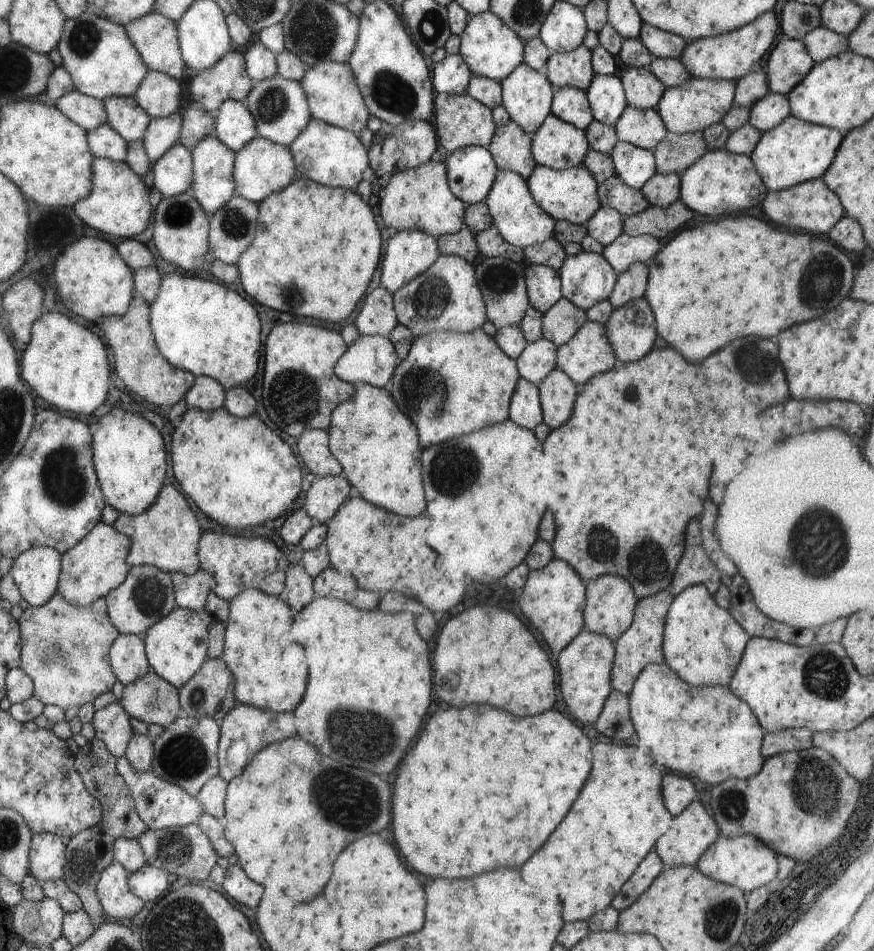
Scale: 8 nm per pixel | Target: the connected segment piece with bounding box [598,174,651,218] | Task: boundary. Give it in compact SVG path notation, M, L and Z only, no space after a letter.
M616 174L606 183L599 184L598 193L602 206L618 209L624 218L651 206L641 189L632 188Z

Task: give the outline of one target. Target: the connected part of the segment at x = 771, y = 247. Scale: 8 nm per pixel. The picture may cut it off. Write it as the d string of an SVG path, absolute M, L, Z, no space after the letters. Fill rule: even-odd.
M724 215L720 220L712 220L712 222L700 222L692 228L684 228L683 231L677 232L664 243L662 250L650 259L646 264L650 268L649 282L647 284L646 295L644 298L651 303L651 308L656 315L656 324L660 328L660 336L672 346L672 348L680 348L680 352L684 352L684 356L688 356L688 360L692 362L702 362L704 358L708 358L712 352L724 348L728 342L732 342L734 338L742 338L742 336L760 336L760 338L772 338L776 334L780 334L782 330L800 324L800 322L808 322L812 318L818 318L822 314L826 314L828 310L836 308L846 296L851 292L852 278L855 278L854 266L848 260L848 256L836 248L834 244L830 244L828 240L820 238L812 233L804 233L800 231L788 232L782 228L776 228L760 218L754 216L734 216Z

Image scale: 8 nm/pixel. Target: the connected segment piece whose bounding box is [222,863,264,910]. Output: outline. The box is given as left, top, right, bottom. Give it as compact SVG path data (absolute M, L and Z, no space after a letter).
M229 865L225 869L225 879L222 882L224 894L230 896L232 900L245 904L248 908L256 910L262 898L264 888L244 872L239 865Z

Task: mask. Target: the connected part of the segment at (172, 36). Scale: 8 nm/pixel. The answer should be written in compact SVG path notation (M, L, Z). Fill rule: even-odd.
M155 10L131 20L124 27L150 70L166 73L176 80L184 76L186 64L180 56L181 48L178 48L179 34L170 17Z

